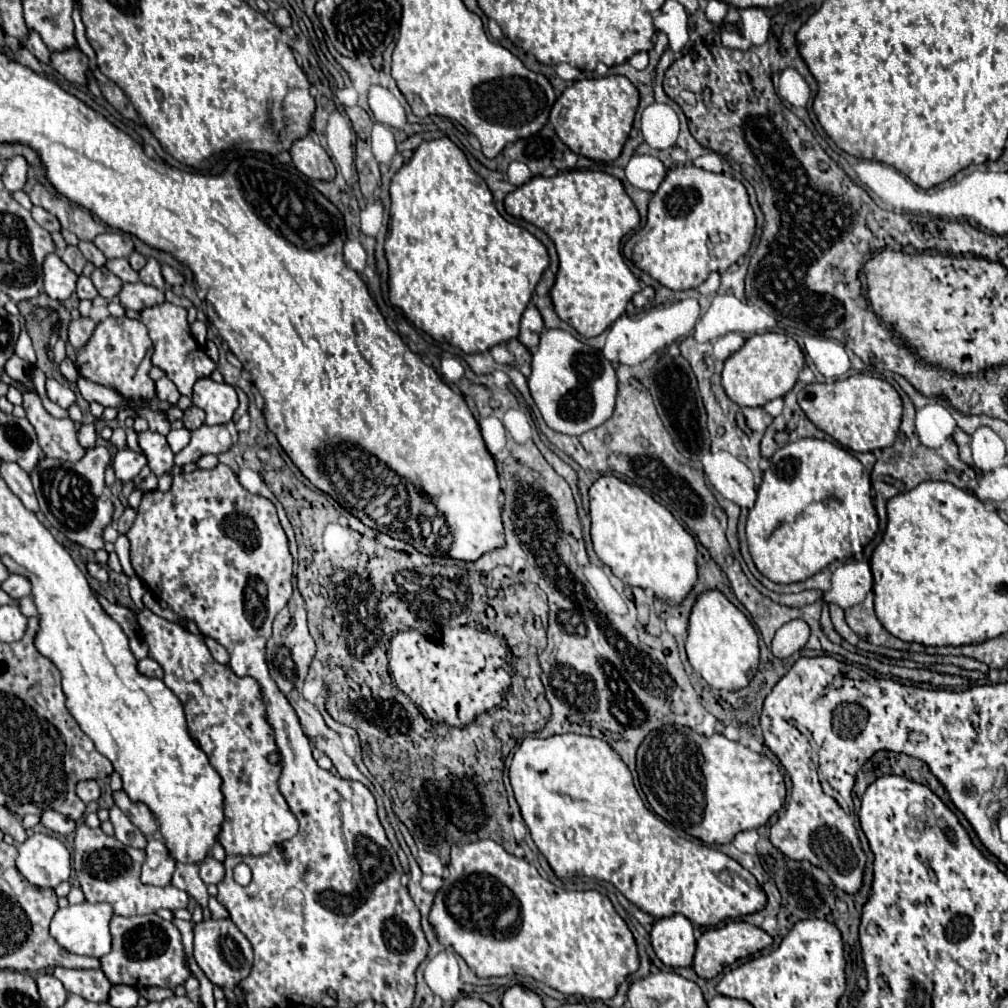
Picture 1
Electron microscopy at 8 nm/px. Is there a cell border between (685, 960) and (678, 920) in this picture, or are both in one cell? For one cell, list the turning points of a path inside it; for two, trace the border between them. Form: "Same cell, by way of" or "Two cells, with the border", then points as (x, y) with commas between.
Same cell, by way of (683, 957), (677, 942)

